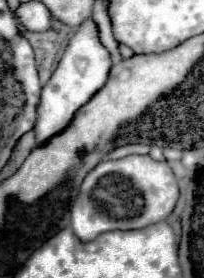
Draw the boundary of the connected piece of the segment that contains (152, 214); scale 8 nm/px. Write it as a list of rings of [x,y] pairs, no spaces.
[[[127,156],[121,160],[103,160],[99,162],[83,180],[79,196],[71,210],[71,228],[83,240],[93,240],[109,230],[141,230],[151,224],[163,222],[175,208],[179,196],[177,180],[167,162],[155,162],[149,156]]]

